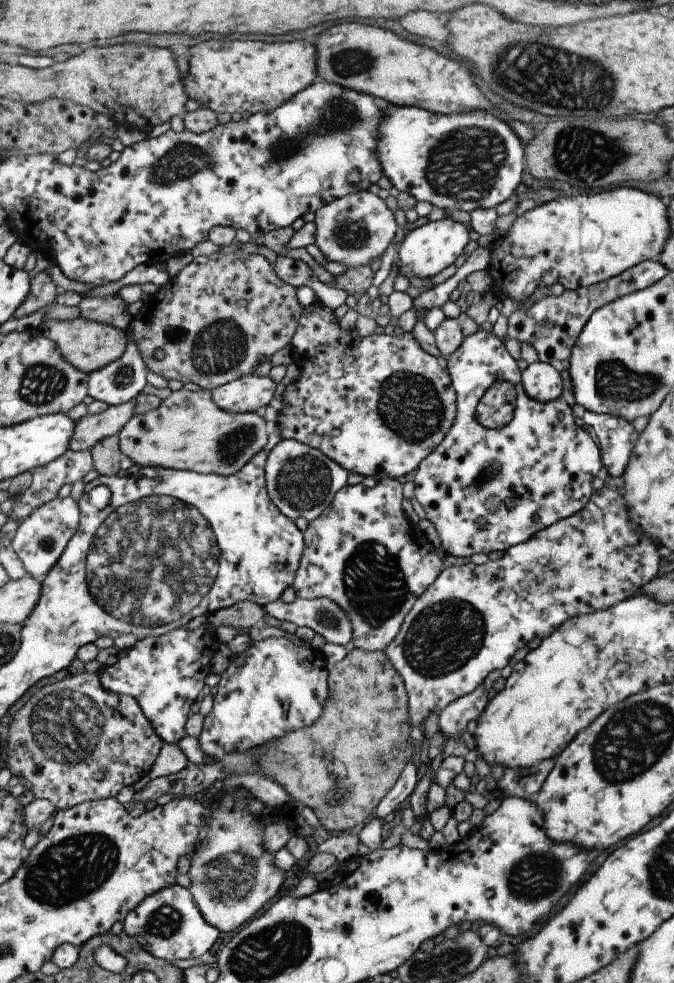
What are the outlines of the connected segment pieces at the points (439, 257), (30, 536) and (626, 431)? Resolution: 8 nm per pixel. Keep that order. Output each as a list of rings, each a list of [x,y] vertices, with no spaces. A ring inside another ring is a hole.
[[[438,219],[428,224],[416,227],[413,231],[405,234],[399,244],[398,256],[395,260],[399,275],[420,278],[432,278],[450,264],[454,264],[458,256],[464,253],[464,248],[470,242],[468,228],[453,219]]]
[[[71,497],[53,498],[51,501],[36,507],[11,534],[12,548],[24,565],[28,575],[41,579],[58,562],[66,544],[74,536],[79,524],[79,504]]]
[[[586,411],[584,428],[590,430],[601,450],[602,464],[611,477],[622,477],[639,434],[631,422],[608,413]]]

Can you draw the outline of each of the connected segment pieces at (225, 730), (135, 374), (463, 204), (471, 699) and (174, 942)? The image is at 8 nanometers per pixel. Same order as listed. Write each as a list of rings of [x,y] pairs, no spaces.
[[[285,637],[252,640],[248,649],[232,657],[221,674],[218,692],[213,696],[213,709],[203,720],[203,729],[198,736],[203,753],[219,760],[226,753],[246,753],[254,747],[260,748],[264,742],[285,736],[287,732],[313,725],[322,716],[329,695],[328,669],[323,653],[309,645],[296,646]]]
[[[129,342],[118,360],[89,374],[88,395],[107,405],[126,404],[144,390],[148,370],[136,343]]]
[[[389,104],[387,108],[385,118],[377,128],[377,155],[383,174],[390,179],[394,188],[411,194],[417,201],[430,202],[443,210],[464,212],[475,208],[494,208],[514,198],[525,169],[526,146],[504,120],[498,120],[484,110],[444,116],[418,107]]]
[[[479,684],[472,692],[446,705],[439,714],[439,728],[446,735],[462,733],[470,720],[477,720],[493,692]]]
[[[176,883],[138,903],[123,920],[123,931],[136,938],[146,952],[165,961],[200,959],[220,936],[220,931],[204,920],[188,888]]]

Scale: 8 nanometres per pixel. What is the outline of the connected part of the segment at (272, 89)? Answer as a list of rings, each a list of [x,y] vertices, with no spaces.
[[[206,40],[192,46],[188,74],[183,78],[187,98],[196,100],[200,107],[212,109],[216,114],[266,113],[277,109],[295,94],[308,88],[317,74],[317,56],[310,42],[252,42],[252,40]]]

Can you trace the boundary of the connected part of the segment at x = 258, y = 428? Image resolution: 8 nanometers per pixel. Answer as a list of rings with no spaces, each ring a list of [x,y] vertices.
[[[184,388],[172,391],[154,410],[143,415],[132,415],[117,435],[120,450],[140,467],[180,469],[218,476],[232,476],[240,472],[242,467],[266,446],[269,437],[264,417],[256,413],[234,414],[222,410],[212,400],[212,392],[202,388],[196,392]]]

